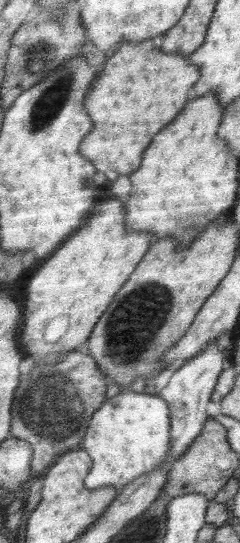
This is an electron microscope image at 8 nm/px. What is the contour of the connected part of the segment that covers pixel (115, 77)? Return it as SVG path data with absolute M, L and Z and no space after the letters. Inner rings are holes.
M152 40L121 44L93 83L95 97L89 97L87 93L83 101L83 107L93 121L93 129L81 141L79 153L91 161L97 171L107 175L108 185L119 175L131 175L139 169L141 155L157 131L167 127L185 107L199 78L199 68L190 64L187 55L161 52Z

